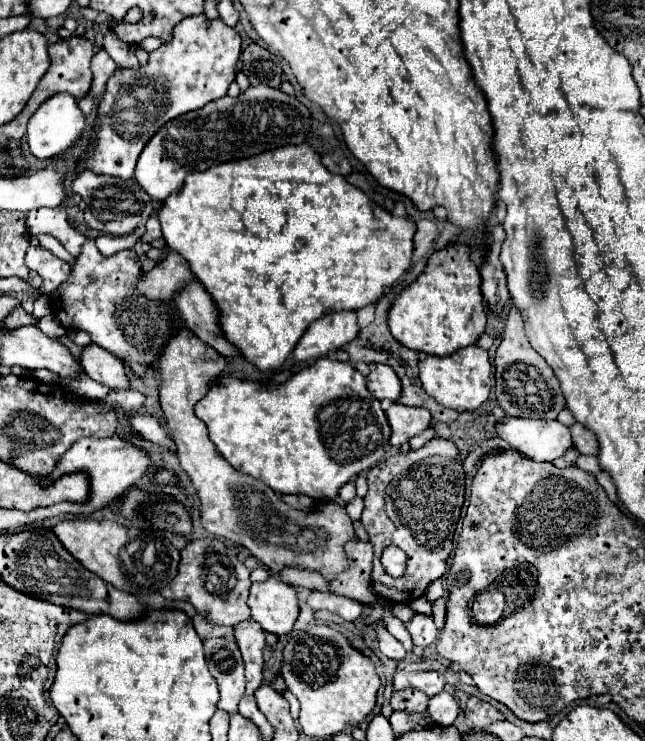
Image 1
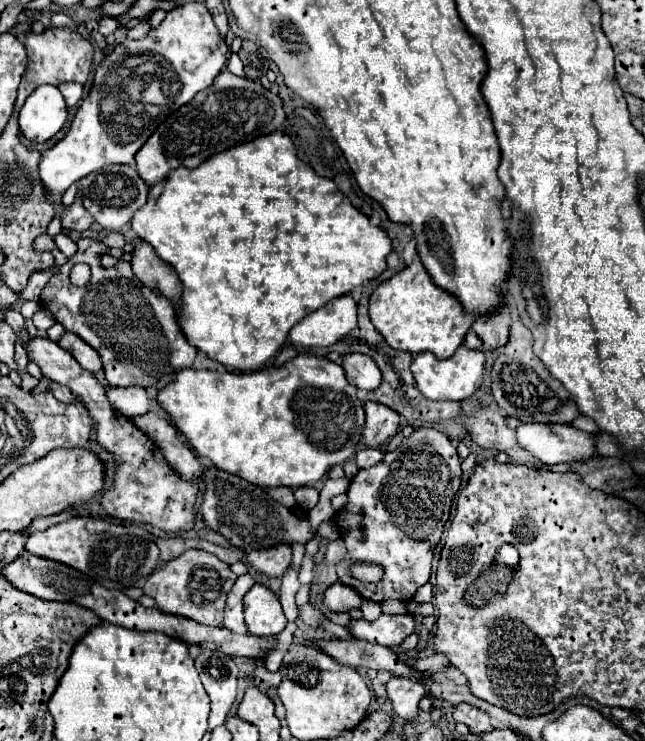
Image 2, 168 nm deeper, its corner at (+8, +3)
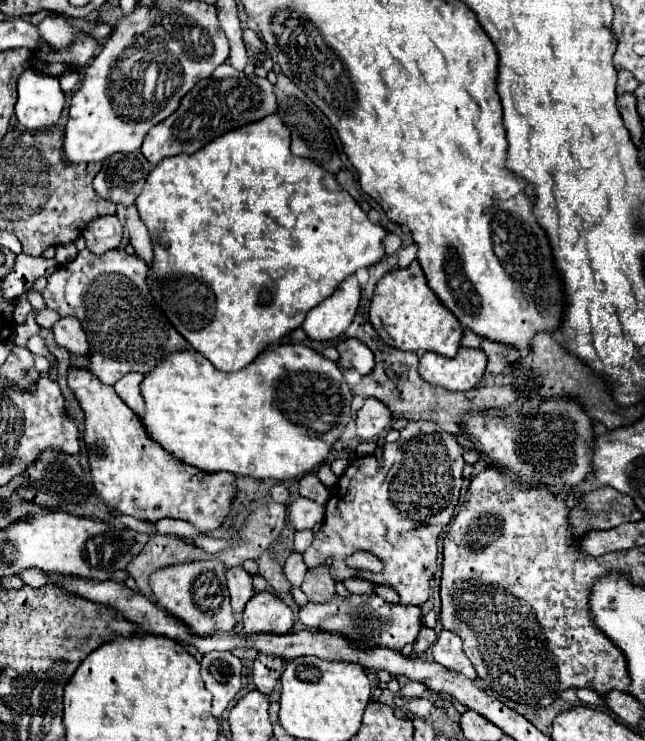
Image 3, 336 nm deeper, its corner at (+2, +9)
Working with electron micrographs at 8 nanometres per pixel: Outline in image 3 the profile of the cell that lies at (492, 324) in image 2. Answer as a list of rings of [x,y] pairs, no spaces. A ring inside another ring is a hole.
[[[482,338],[480,348],[486,352],[488,358],[488,372],[492,374],[500,374],[506,364],[516,362],[520,358],[520,350],[514,350],[514,346],[502,346],[500,342],[490,342],[486,338]]]

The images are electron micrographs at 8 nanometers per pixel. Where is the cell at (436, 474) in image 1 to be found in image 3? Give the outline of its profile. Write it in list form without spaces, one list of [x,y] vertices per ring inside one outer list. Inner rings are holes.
[[[420,420],[420,422],[408,422],[406,428],[400,430],[400,438],[392,444],[386,444],[384,446],[384,452],[382,452],[382,466],[378,462],[376,456],[364,456],[364,458],[356,458],[354,462],[350,462],[350,466],[346,468],[346,472],[340,476],[338,484],[332,488],[332,496],[326,504],[326,520],[324,520],[324,526],[314,534],[314,542],[310,544],[310,548],[302,554],[304,556],[304,562],[308,568],[314,568],[314,566],[320,566],[324,564],[326,558],[332,558],[332,578],[334,580],[340,580],[344,582],[346,578],[362,578],[362,580],[368,580],[372,584],[384,584],[384,586],[390,586],[398,592],[400,596],[400,602],[402,604],[422,604],[428,600],[430,596],[430,580],[436,572],[436,562],[438,562],[438,536],[444,532],[444,528],[448,526],[452,514],[454,514],[454,508],[458,504],[458,494],[460,494],[460,486],[462,486],[462,466],[464,466],[464,458],[462,458],[462,446],[458,444],[458,440],[444,432],[436,422],[430,422],[430,420]],[[356,550],[368,550],[372,554],[376,554],[384,564],[384,572],[382,574],[372,574],[372,572],[364,572],[364,570],[352,570],[346,566],[346,556],[354,554]]]

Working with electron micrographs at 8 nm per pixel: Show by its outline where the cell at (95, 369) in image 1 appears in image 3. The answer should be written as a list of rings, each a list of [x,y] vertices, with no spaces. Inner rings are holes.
[[[60,318],[54,328],[54,338],[60,346],[64,346],[70,354],[76,354],[76,356],[86,356],[90,346],[88,346],[88,338],[86,338],[86,332],[82,330],[78,318]]]

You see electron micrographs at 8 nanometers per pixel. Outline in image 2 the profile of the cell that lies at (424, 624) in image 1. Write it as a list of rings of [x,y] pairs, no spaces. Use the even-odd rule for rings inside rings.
[[[380,614],[376,620],[368,622],[364,618],[360,620],[350,620],[348,632],[354,638],[362,638],[368,642],[376,642],[382,646],[400,646],[406,636],[410,636],[416,630],[412,614],[402,614],[402,616],[390,616],[390,614]]]

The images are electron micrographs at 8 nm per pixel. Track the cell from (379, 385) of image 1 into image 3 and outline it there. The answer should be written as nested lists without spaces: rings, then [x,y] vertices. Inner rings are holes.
[[[348,338],[348,340],[340,342],[336,348],[340,352],[338,362],[340,362],[342,368],[354,368],[362,376],[366,376],[374,370],[374,354],[370,354],[366,344],[356,342],[354,338]]]

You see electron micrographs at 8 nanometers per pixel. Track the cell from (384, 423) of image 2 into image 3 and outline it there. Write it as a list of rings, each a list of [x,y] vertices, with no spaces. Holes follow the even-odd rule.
[[[368,398],[356,412],[356,434],[360,440],[376,440],[392,424],[392,412],[376,398]]]

